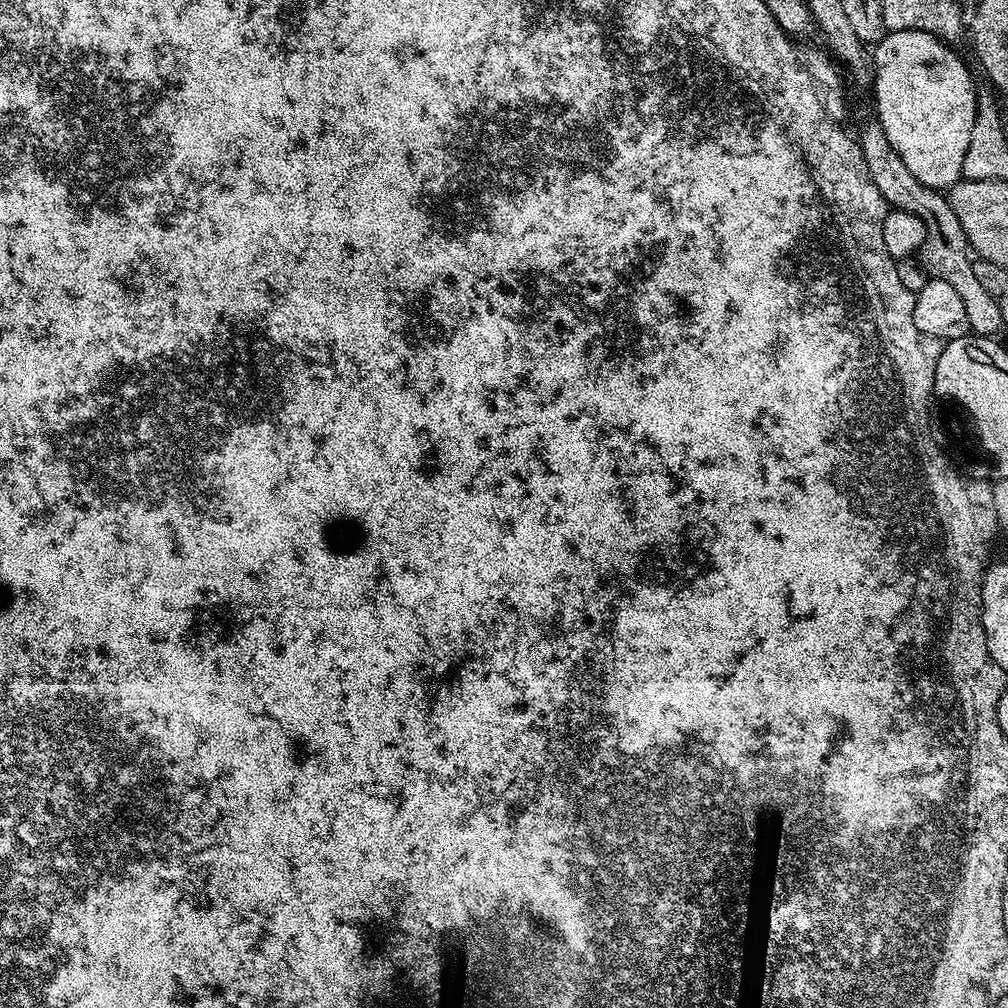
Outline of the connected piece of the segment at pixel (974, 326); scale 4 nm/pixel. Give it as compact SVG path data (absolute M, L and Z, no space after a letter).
M874 116L863 124L858 135L858 143L866 159L866 166L870 172L871 180L874 182L887 203L894 209L906 210L907 213L914 213L922 219L926 226L928 239L923 244L918 256L924 270L931 279L949 283L966 305L966 318L969 331L973 335L993 337L998 330L1003 329L1001 322L1000 303L995 295L992 296L982 284L979 276L974 270L972 260L974 253L966 232L962 228L962 222L951 209L947 197L937 189L928 188L918 182L914 174L910 173L906 164L886 138L882 130L880 120Z

